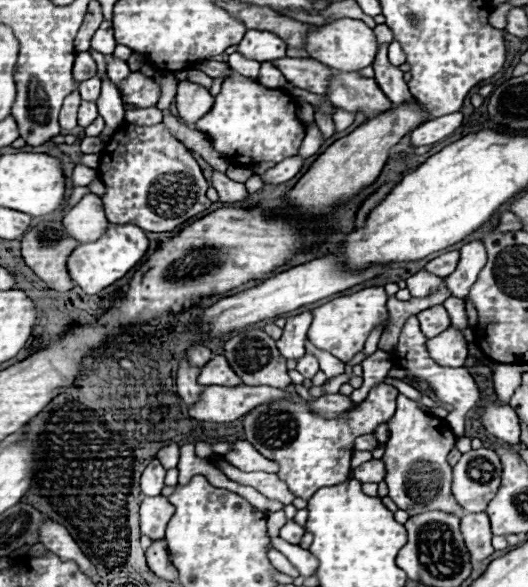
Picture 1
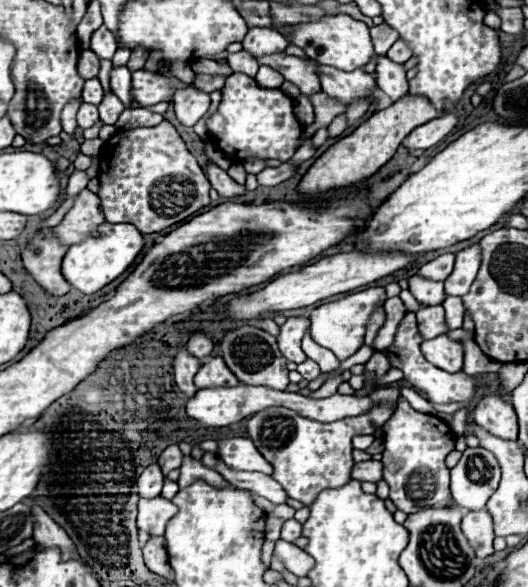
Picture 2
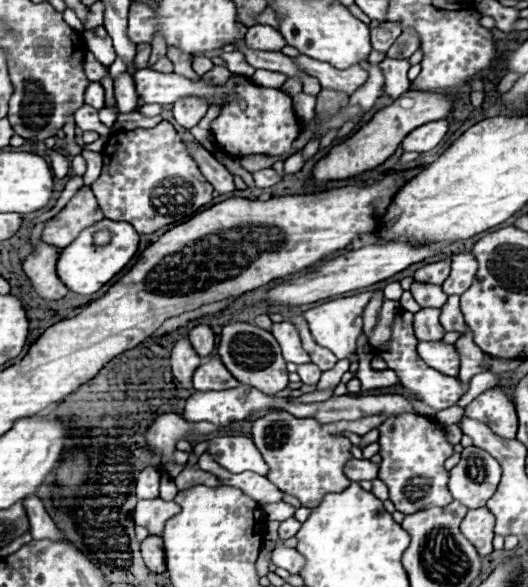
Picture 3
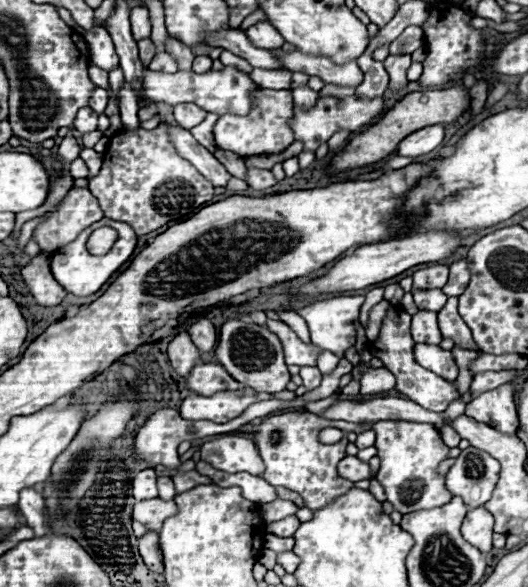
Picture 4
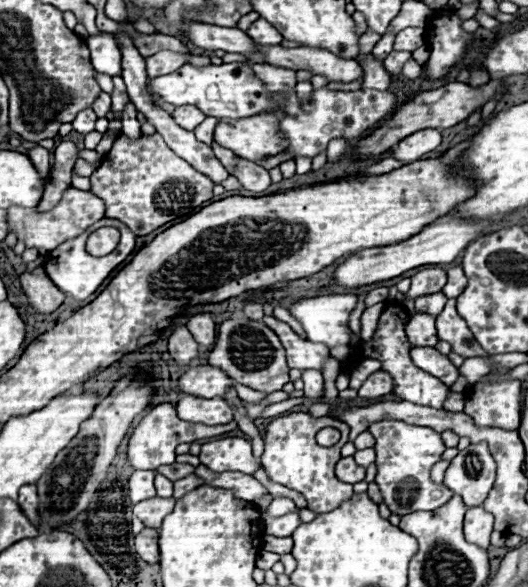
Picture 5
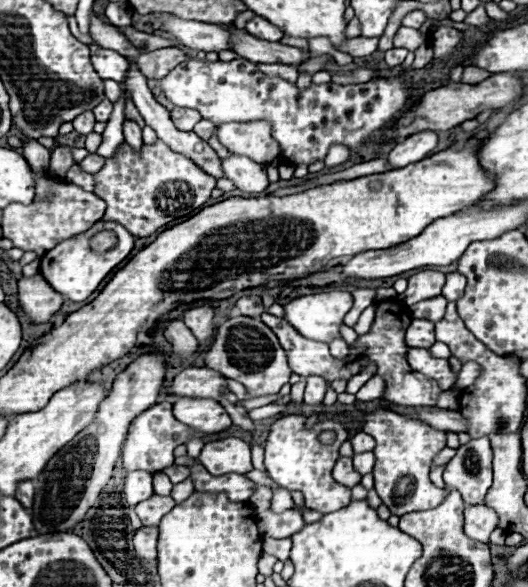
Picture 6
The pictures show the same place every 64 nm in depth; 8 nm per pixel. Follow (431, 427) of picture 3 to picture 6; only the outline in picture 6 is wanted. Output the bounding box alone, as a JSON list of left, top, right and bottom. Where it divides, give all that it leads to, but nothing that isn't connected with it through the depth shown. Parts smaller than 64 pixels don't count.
[362,410,448,516]

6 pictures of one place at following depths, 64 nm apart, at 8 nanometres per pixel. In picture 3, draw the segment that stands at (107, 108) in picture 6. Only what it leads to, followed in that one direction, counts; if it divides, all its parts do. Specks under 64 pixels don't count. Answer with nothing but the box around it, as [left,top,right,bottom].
[86,82,104,110]

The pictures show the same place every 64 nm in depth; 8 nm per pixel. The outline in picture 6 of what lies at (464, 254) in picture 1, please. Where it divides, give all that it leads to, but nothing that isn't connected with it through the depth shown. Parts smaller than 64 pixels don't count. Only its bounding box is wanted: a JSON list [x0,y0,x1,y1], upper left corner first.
[442,272,466,302]

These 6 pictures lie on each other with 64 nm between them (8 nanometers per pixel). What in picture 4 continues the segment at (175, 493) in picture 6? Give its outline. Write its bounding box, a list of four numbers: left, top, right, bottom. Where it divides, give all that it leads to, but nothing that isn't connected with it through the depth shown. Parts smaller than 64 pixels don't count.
[172,470,210,494]

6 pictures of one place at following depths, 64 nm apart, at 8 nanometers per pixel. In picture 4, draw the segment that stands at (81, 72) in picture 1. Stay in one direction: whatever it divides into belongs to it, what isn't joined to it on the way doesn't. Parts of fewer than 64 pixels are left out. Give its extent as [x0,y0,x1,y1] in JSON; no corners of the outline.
[88,64,108,88]

